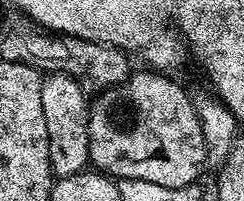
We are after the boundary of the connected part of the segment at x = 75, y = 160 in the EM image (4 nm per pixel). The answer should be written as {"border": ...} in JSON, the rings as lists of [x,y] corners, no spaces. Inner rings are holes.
{"border":[[[58,72],[48,74],[51,75],[46,75],[41,84],[41,108],[45,111],[45,128],[49,132],[51,172],[56,179],[68,178],[84,173],[91,160],[87,131],[89,98],[75,78]]]}

